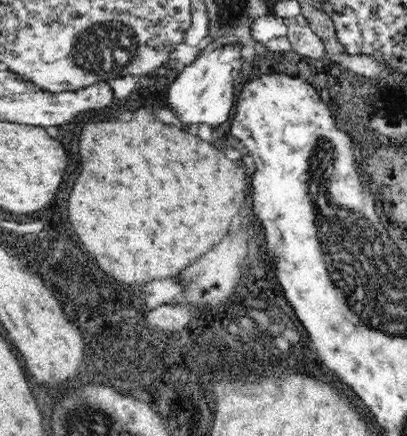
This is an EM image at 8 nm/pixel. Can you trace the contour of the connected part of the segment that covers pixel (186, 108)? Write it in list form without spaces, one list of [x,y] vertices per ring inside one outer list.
[[[237,45],[215,50],[202,49],[198,57],[176,76],[175,82],[169,87],[168,102],[182,124],[205,122],[215,128],[229,120],[236,98],[233,86],[244,59],[244,53]]]

